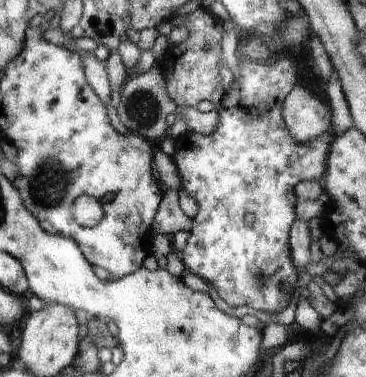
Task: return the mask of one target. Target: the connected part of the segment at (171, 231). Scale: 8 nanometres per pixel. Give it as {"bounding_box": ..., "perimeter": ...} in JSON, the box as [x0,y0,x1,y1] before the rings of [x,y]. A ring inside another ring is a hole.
{"bounding_box":[151,188,193,238],"perimeter":[[[170,188],[164,189],[151,230],[157,234],[168,235],[171,238],[180,230],[190,232],[192,225],[193,220],[190,220],[180,208],[178,191],[170,190]]]}

